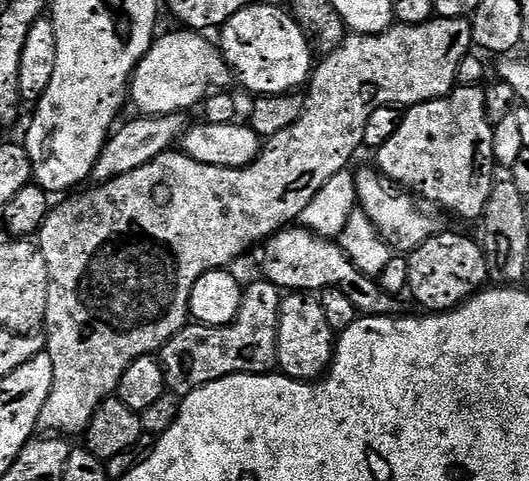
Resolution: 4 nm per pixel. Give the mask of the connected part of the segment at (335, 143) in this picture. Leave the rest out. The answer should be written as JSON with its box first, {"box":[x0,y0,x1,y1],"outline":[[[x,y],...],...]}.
{"box":[37,17,472,437],"outline":[[[432,17],[426,23],[396,22],[388,31],[380,35],[348,34],[339,46],[326,52],[322,56],[323,60],[320,63],[318,60],[317,66],[312,70],[309,86],[305,91],[305,104],[301,117],[297,121],[293,121],[293,125],[289,125],[289,129],[281,129],[281,133],[266,140],[262,144],[259,156],[248,167],[205,165],[201,161],[193,161],[189,156],[184,155],[182,150],[172,149],[153,157],[153,161],[133,169],[133,173],[113,177],[109,181],[92,186],[92,191],[80,190],[78,193],[64,198],[67,199],[64,203],[59,203],[56,207],[54,204],[48,210],[45,221],[39,226],[37,232],[37,242],[41,253],[45,253],[45,265],[49,269],[49,305],[47,306],[47,322],[45,324],[47,349],[45,354],[53,361],[53,385],[45,405],[41,409],[38,430],[50,433],[55,437],[82,436],[86,432],[93,413],[97,413],[99,406],[118,392],[119,382],[125,369],[129,369],[129,365],[133,365],[133,361],[137,361],[137,357],[162,352],[166,343],[183,327],[188,326],[193,285],[197,285],[197,281],[202,275],[210,271],[230,268],[232,266],[230,263],[234,259],[241,258],[254,243],[256,245],[262,244],[271,236],[276,235],[278,231],[302,220],[305,205],[309,205],[309,201],[313,201],[313,197],[317,197],[317,193],[332,177],[348,170],[349,164],[347,162],[354,157],[355,150],[360,150],[363,147],[365,125],[375,110],[382,107],[406,109],[417,103],[444,99],[450,91],[455,90],[457,69],[461,65],[461,61],[466,55],[472,54],[472,51],[470,18],[440,19]]]}

